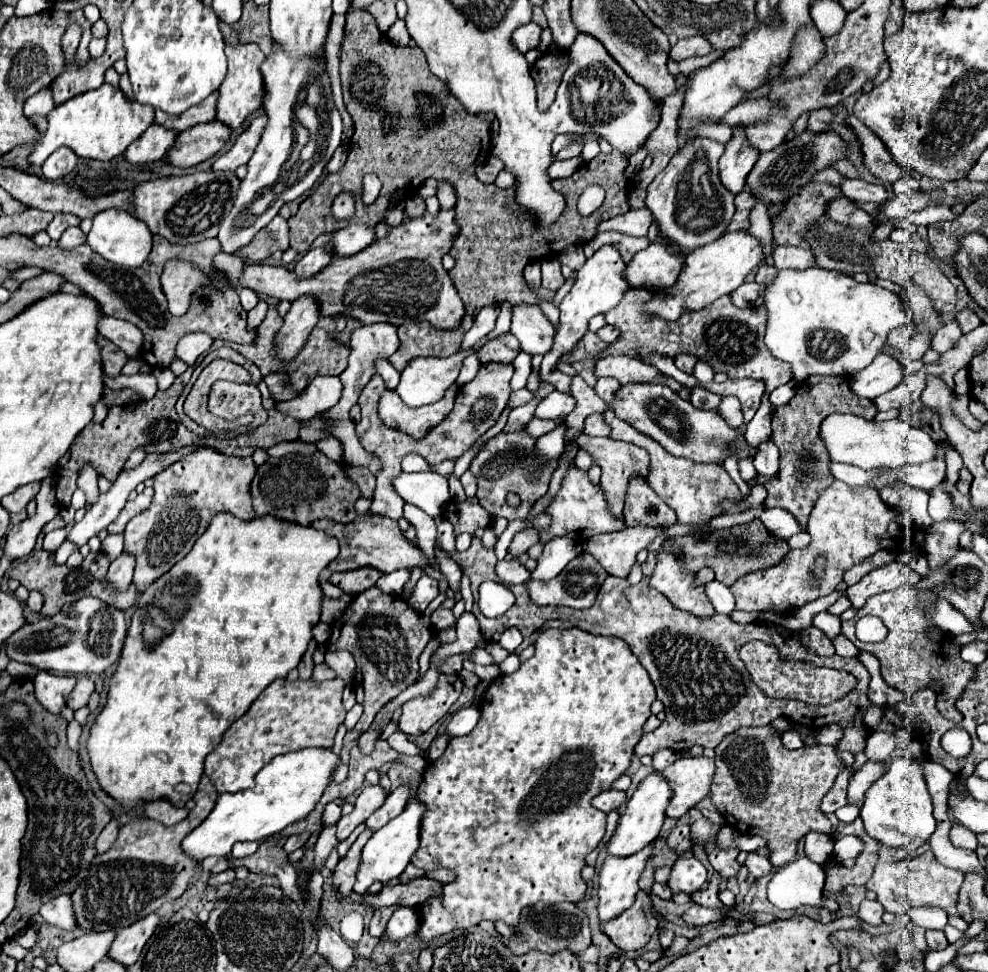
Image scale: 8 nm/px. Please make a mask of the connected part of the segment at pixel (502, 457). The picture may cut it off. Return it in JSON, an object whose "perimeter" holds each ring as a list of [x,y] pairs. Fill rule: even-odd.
{"perimeter":[[[515,431],[515,433],[499,433],[497,437],[493,437],[485,451],[481,451],[473,461],[471,461],[471,467],[469,471],[475,475],[475,479],[479,481],[479,489],[477,489],[477,497],[481,501],[481,505],[493,515],[493,517],[505,517],[505,519],[527,519],[527,511],[531,511],[531,507],[535,505],[537,499],[541,499],[545,493],[547,493],[547,487],[549,487],[549,477],[551,473],[555,471],[557,467],[557,461],[553,463],[553,467],[545,473],[545,477],[541,477],[539,481],[535,483],[529,483],[525,481],[525,475],[523,471],[527,469],[527,465],[533,461],[533,443],[535,439],[529,437],[525,431]],[[509,491],[515,491],[519,497],[521,497],[521,507],[519,509],[513,509],[507,505],[505,501],[505,495]]]}

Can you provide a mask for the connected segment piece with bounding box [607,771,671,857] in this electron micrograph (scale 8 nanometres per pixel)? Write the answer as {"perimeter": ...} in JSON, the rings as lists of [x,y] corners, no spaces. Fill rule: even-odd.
{"perimeter":[[[653,771],[651,775],[647,775],[635,789],[635,793],[631,795],[631,799],[627,801],[627,807],[625,807],[625,813],[623,817],[619,819],[619,825],[615,829],[615,835],[611,837],[609,841],[609,847],[607,851],[611,855],[619,855],[619,857],[625,857],[625,855],[631,855],[639,849],[643,849],[647,843],[651,843],[653,839],[657,839],[661,827],[663,827],[663,821],[665,821],[665,811],[667,811],[667,805],[671,803],[671,785],[667,781],[667,777],[663,777],[661,771]]]}

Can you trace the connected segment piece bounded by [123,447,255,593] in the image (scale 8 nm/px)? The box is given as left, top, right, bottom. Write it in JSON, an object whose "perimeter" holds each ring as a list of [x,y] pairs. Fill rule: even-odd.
{"perimeter":[[[209,447],[181,457],[175,465],[163,469],[153,477],[155,497],[151,507],[135,515],[125,527],[125,549],[135,557],[133,585],[143,593],[153,581],[167,573],[179,559],[183,559],[193,543],[203,535],[211,517],[219,511],[229,511],[239,519],[253,519],[249,483],[255,475],[255,463],[251,457],[223,455]]]}

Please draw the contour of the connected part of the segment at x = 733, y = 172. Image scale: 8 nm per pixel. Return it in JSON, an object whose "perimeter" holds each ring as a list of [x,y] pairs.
{"perimeter":[[[733,125],[733,137],[725,145],[725,153],[719,161],[721,183],[731,193],[735,193],[735,195],[741,193],[743,185],[745,185],[745,177],[753,169],[757,157],[759,157],[759,151],[751,149],[751,145],[747,145],[745,127]]]}

